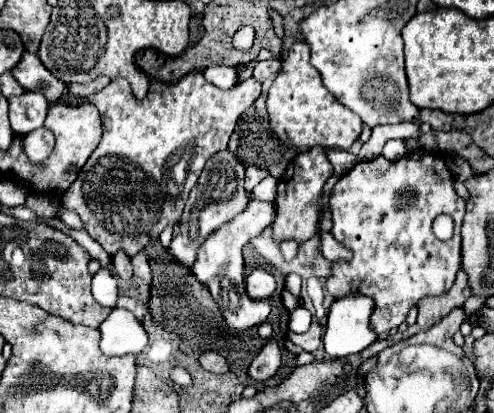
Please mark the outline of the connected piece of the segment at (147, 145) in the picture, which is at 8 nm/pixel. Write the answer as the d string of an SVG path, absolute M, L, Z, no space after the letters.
M200 71L184 75L176 83L150 81L150 91L144 99L136 99L130 83L124 77L116 77L108 87L88 97L102 115L102 141L90 155L76 181L58 193L64 209L76 211L84 221L86 231L96 239L110 255L124 251L126 255L136 255L152 239L158 239L164 227L174 227L180 223L186 199L196 185L206 161L228 147L228 139L236 127L240 115L260 97L262 85L250 77L236 83L232 89L218 89L202 77Z

